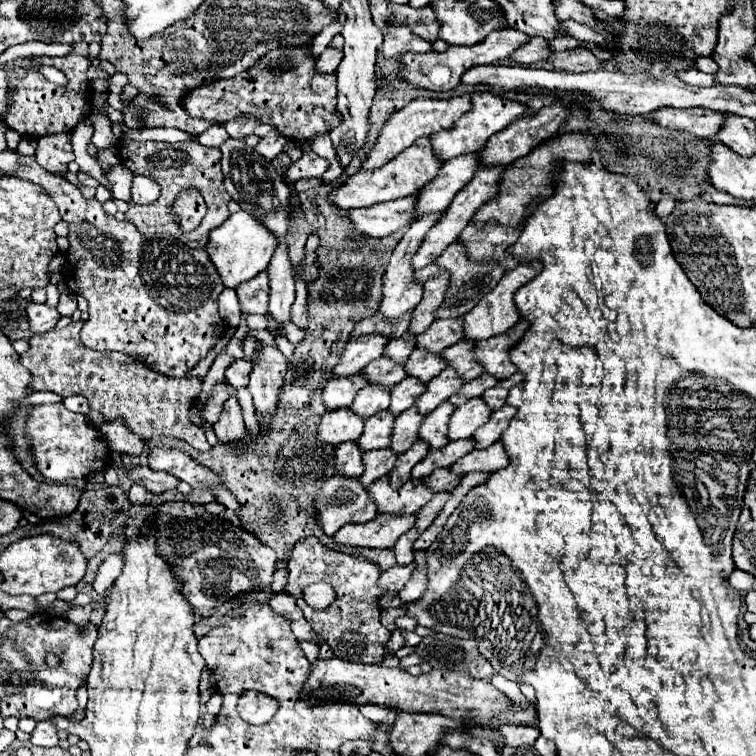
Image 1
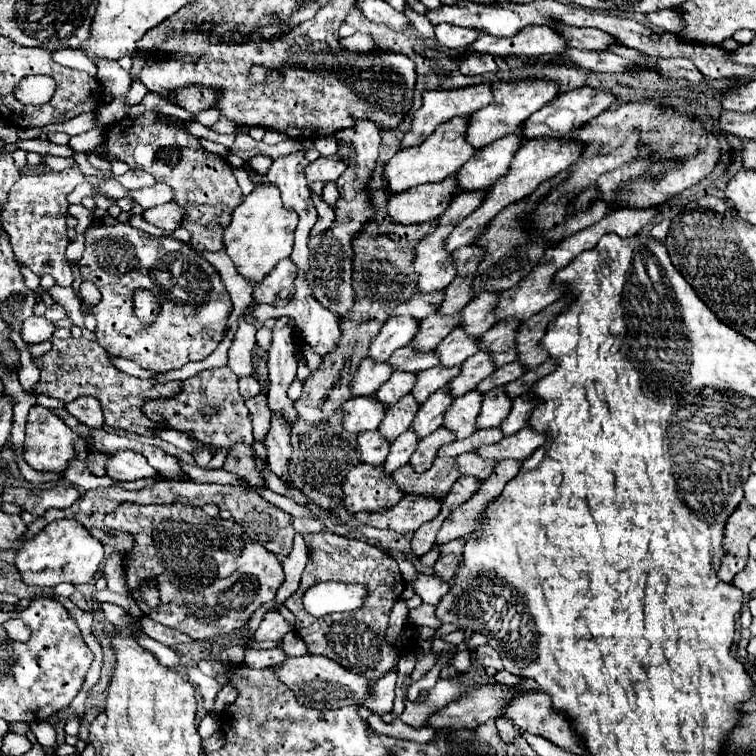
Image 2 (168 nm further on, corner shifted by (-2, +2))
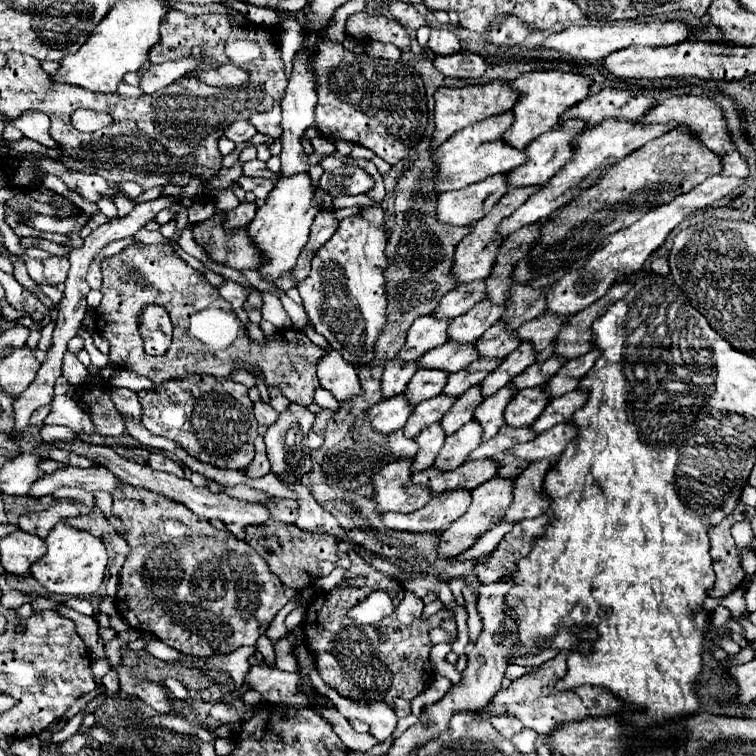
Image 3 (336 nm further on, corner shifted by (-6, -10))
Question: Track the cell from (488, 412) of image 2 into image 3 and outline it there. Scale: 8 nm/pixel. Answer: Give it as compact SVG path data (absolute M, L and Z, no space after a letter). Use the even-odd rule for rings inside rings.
M545 386L519 390L505 410L507 424L515 426L515 428L517 426L531 426L537 420L539 412L543 412L547 400L551 400L551 398L549 398Z

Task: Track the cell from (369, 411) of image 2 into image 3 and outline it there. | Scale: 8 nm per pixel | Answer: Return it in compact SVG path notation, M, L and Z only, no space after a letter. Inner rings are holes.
M399 394L399 396L385 398L379 404L375 404L369 410L369 422L373 424L377 432L391 434L403 428L403 424L411 416L411 410L413 410L413 404L409 404L405 394Z

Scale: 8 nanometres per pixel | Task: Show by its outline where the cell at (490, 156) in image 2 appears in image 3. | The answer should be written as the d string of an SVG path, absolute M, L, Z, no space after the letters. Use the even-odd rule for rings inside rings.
M571 118L563 122L563 126L539 136L533 140L525 152L527 152L527 164L521 168L515 168L511 174L509 186L519 188L519 186L531 186L531 184L545 184L567 160L571 160L571 144L575 144L575 136L583 132L587 126L585 120Z

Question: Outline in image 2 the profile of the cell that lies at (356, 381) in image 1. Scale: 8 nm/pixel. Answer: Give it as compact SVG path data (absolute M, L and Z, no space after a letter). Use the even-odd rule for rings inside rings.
M363 360L355 372L355 380L351 380L351 396L373 396L377 388L389 380L393 368L389 364Z

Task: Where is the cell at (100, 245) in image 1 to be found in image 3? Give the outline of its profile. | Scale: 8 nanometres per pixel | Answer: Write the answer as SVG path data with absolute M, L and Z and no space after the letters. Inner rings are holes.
M131 244L121 254L105 258L101 272L103 300L95 310L97 332L109 340L109 360L119 368L143 374L155 384L161 384L163 380L183 378L187 374L231 376L235 368L241 366L243 370L261 376L267 386L277 386L289 402L305 408L315 402L313 394L321 386L315 372L323 350L315 346L305 332L293 328L267 336L265 346L255 344L243 322L235 316L231 304L171 246ZM147 304L165 308L173 322L173 344L161 358L149 356L143 350L139 322Z

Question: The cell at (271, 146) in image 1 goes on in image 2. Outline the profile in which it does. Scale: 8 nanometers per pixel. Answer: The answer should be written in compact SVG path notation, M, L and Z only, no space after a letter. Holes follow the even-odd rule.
M255 156L255 158L251 158L247 164L255 170L255 172L259 172L259 174L265 174L267 170L269 170L269 166L271 166L271 158L269 156Z

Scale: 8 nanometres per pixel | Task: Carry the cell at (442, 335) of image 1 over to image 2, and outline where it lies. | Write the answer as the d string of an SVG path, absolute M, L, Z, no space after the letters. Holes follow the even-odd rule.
M485 292L481 294L479 298L473 298L461 312L461 322L459 322L459 328L465 330L467 334L471 336L479 336L483 334L487 328L491 328L497 320L493 318L493 308L495 308L495 300L497 300L497 294L491 294L491 292Z

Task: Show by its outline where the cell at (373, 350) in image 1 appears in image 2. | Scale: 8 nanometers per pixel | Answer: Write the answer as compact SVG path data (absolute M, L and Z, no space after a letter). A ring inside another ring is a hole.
M409 316L387 318L387 324L383 324L383 328L375 336L375 340L371 340L369 358L385 362L393 354L393 350L407 346L415 332L417 332L415 318L409 318Z

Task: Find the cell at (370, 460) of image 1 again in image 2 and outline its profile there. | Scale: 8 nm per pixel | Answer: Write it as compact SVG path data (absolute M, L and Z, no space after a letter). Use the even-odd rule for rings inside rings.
M411 430L403 432L397 440L393 440L391 446L389 446L389 454L387 454L385 462L383 462L383 470L385 470L387 474L393 474L399 466L407 464L411 452L413 452L415 446L417 446L417 442L419 442L419 438L417 438Z

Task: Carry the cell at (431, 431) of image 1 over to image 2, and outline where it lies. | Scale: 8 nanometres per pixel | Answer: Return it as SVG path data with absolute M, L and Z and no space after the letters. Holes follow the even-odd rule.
M475 390L455 398L451 408L443 416L443 426L451 428L451 432L455 432L455 436L457 436L457 440L471 436L477 430L475 418L479 414L479 406L481 406L481 394Z

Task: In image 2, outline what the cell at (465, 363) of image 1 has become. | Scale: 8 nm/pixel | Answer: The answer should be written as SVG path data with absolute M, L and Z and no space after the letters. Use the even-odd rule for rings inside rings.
M503 320L477 338L479 348L491 352L491 360L495 360L495 368L501 368L503 364L509 364L515 360L517 326L519 326L519 320Z

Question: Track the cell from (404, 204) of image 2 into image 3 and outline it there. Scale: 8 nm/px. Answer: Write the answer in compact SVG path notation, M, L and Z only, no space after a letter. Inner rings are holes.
M495 174L483 182L475 182L463 190L443 192L439 196L439 220L453 226L471 226L507 194L507 176Z

